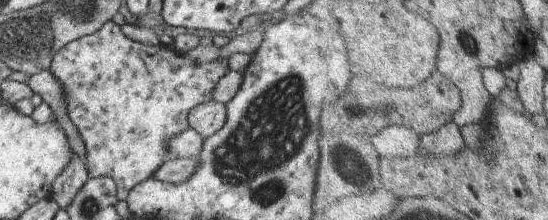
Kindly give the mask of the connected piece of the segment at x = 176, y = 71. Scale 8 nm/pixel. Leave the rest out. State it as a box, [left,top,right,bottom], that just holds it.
[48,20,228,200]

